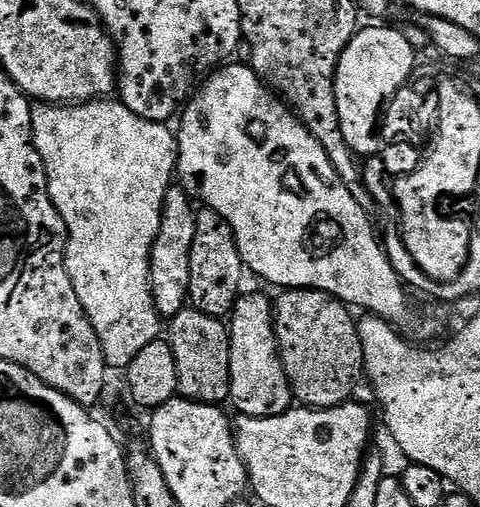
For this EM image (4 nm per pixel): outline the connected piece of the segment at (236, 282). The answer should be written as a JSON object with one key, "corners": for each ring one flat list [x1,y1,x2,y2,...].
{"corners":[[202,206,197,209,196,238,192,238,192,278,190,279,189,303,209,316,229,317,242,288,244,265,232,226,216,214,216,210]]}

